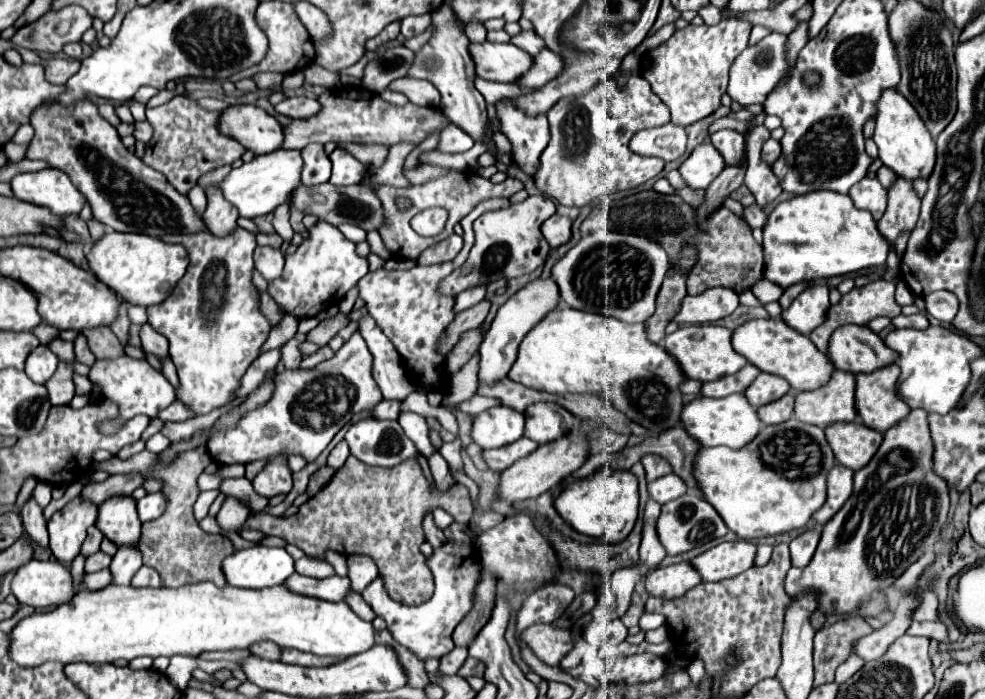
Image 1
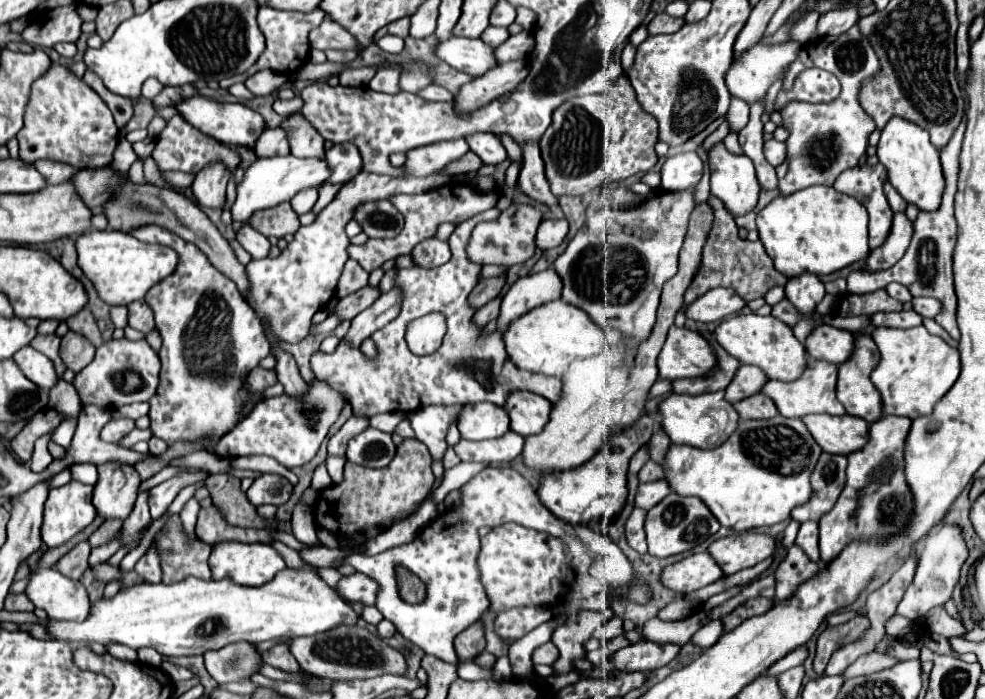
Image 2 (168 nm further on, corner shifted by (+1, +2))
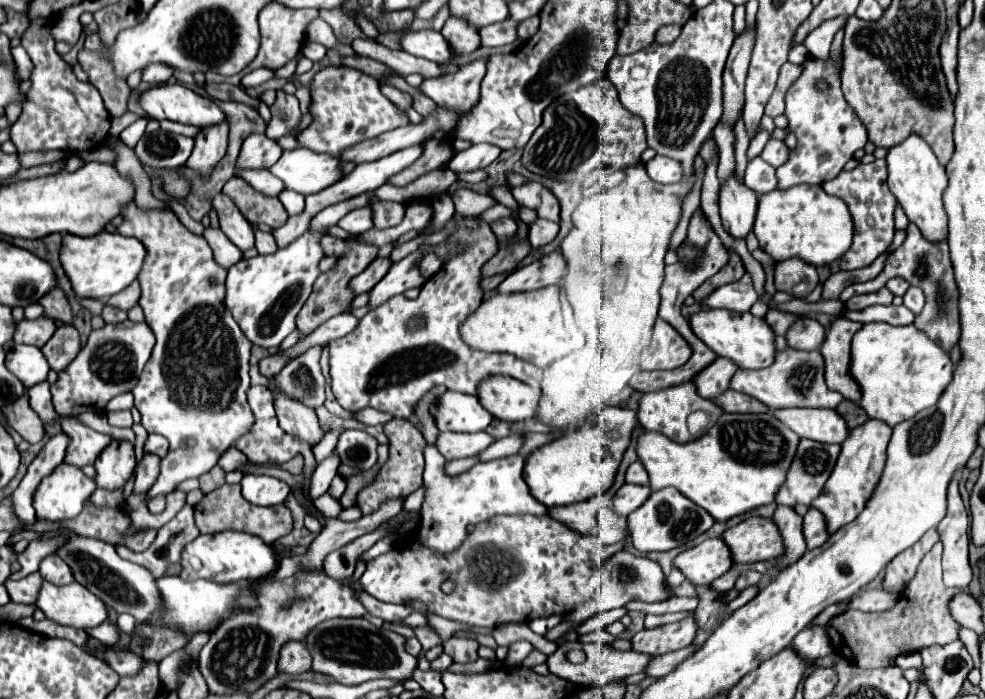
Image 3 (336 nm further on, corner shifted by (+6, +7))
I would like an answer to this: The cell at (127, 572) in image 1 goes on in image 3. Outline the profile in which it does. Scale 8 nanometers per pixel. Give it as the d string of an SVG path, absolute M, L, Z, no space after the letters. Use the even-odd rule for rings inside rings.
M144 454L144 458L136 464L136 478L134 478L134 494L148 492L154 480L158 478L158 464L160 458L154 454Z

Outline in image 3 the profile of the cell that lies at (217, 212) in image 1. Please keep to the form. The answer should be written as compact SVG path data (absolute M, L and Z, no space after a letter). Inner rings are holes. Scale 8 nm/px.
M216 124L212 128L204 128L196 138L192 156L188 158L186 166L200 174L204 180L210 178L218 162L226 156L228 148L228 124Z

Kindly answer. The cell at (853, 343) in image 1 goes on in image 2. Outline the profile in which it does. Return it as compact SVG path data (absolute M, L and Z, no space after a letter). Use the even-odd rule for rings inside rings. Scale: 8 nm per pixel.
M819 325L809 333L805 349L811 359L823 359L839 365L851 355L851 337L853 333L849 331L835 329L829 325Z

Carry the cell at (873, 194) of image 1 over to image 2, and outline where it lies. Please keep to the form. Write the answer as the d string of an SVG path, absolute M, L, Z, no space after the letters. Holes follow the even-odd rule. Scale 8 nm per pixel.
M863 163L863 165L855 165L843 171L833 185L839 193L855 197L867 209L869 251L881 247L887 241L887 235L891 233L893 211L883 193L885 181L887 181L887 169L881 163L877 165Z

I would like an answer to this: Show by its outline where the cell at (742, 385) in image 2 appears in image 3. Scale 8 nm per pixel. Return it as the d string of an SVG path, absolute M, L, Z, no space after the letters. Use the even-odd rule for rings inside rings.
M716 358L708 368L704 368L694 378L698 394L704 398L710 398L710 400L720 396L720 392L726 392L730 388L730 382L732 382L736 370L738 370L738 366L730 364L730 360Z

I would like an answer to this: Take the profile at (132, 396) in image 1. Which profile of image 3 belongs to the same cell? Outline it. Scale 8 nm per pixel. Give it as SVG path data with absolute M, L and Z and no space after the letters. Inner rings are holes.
M126 320L122 324L106 324L102 330L92 330L82 352L58 374L58 380L52 384L56 412L64 416L80 414L82 406L86 412L102 412L114 396L132 392L134 384L138 384L142 368L150 360L150 350L154 350L154 334L148 324Z

